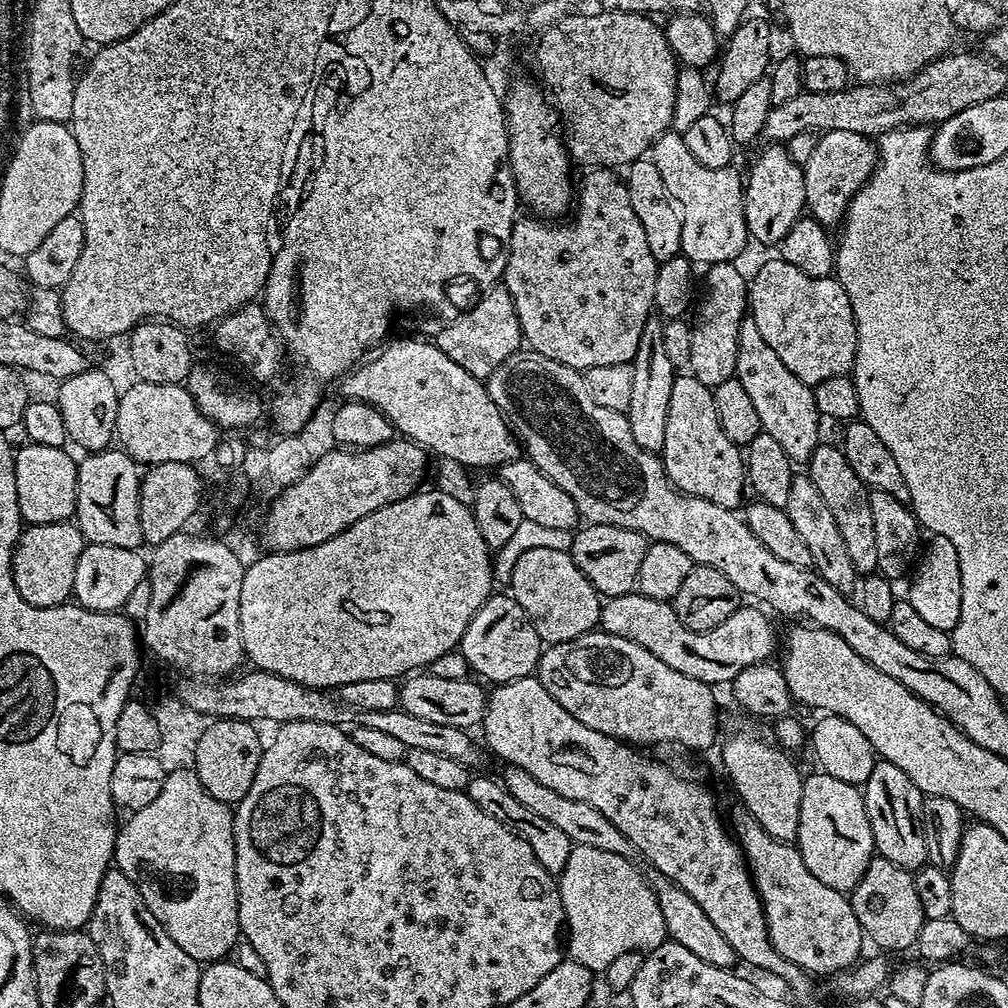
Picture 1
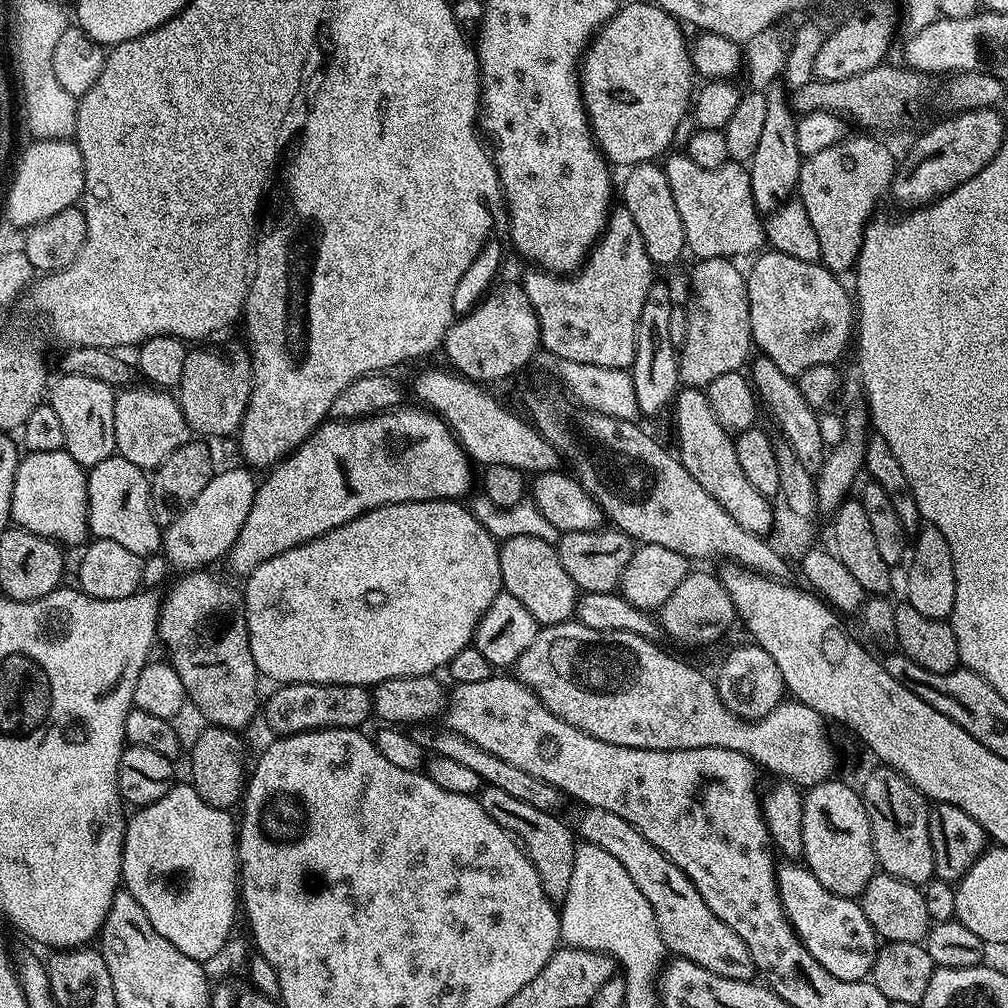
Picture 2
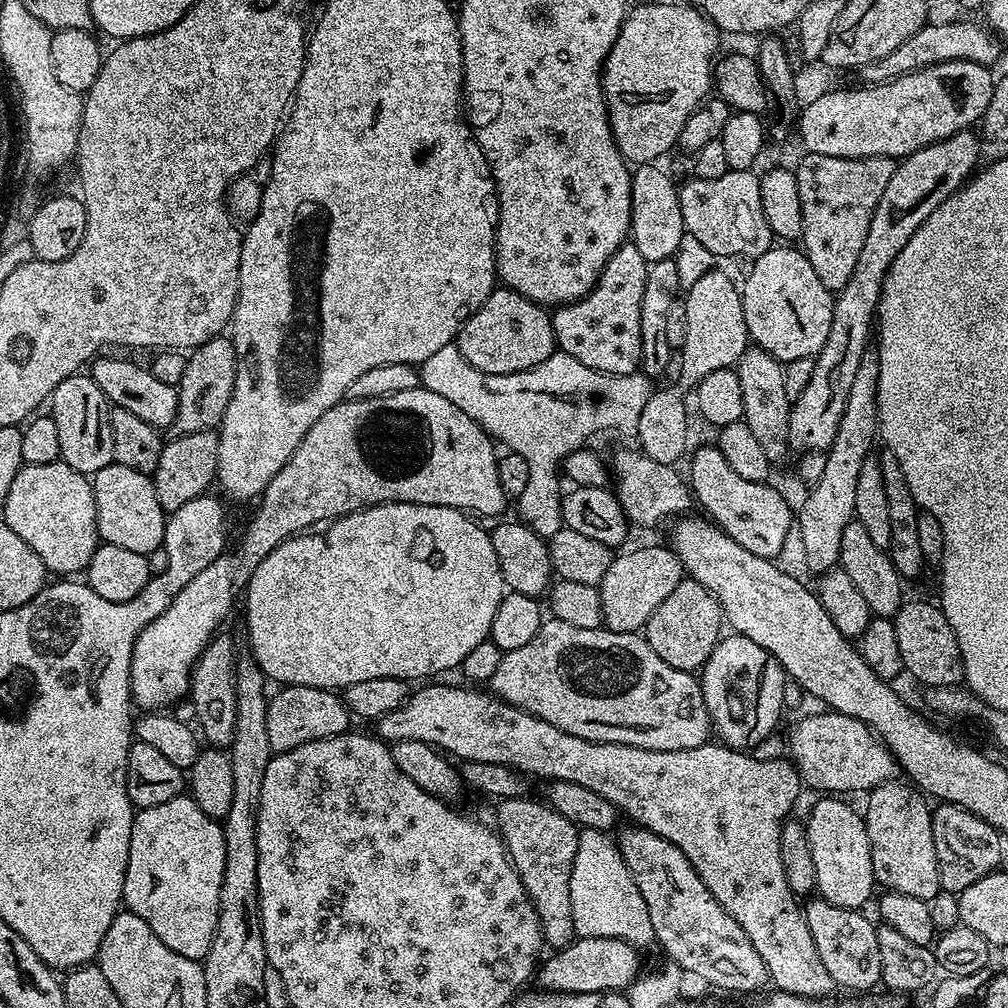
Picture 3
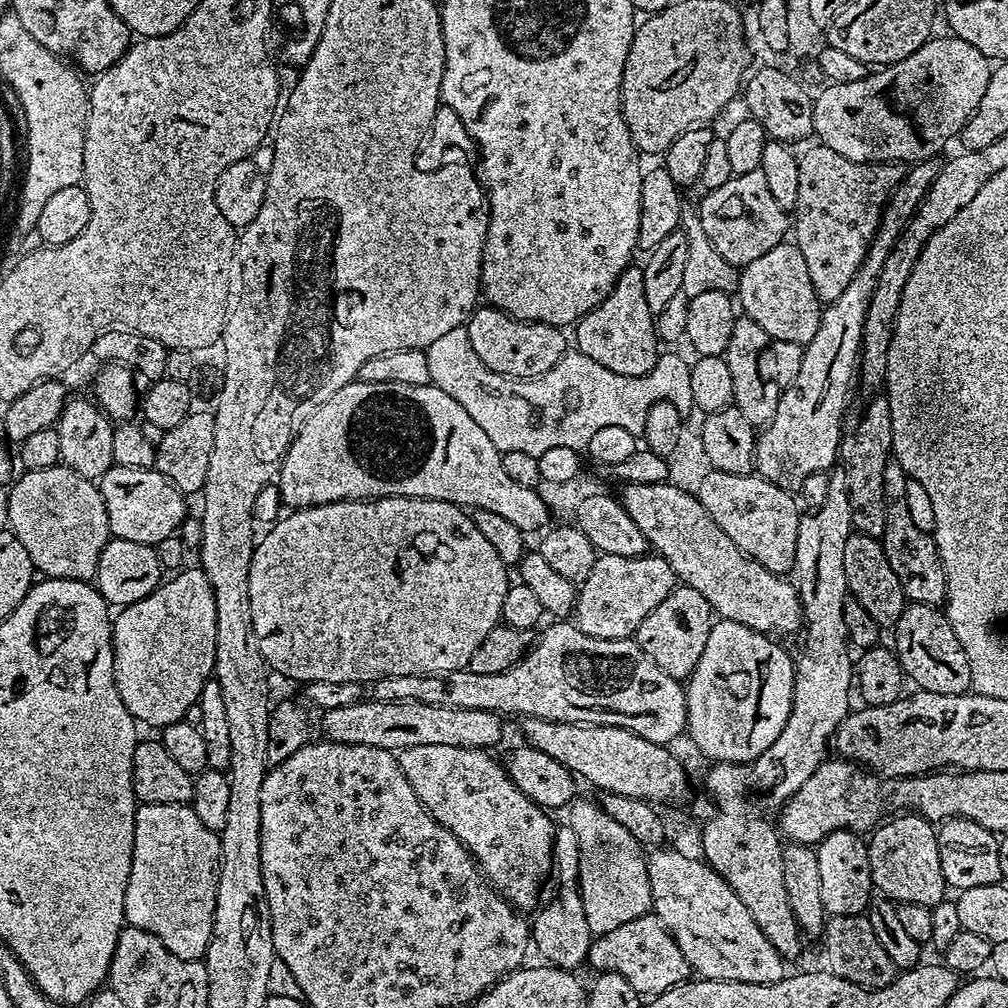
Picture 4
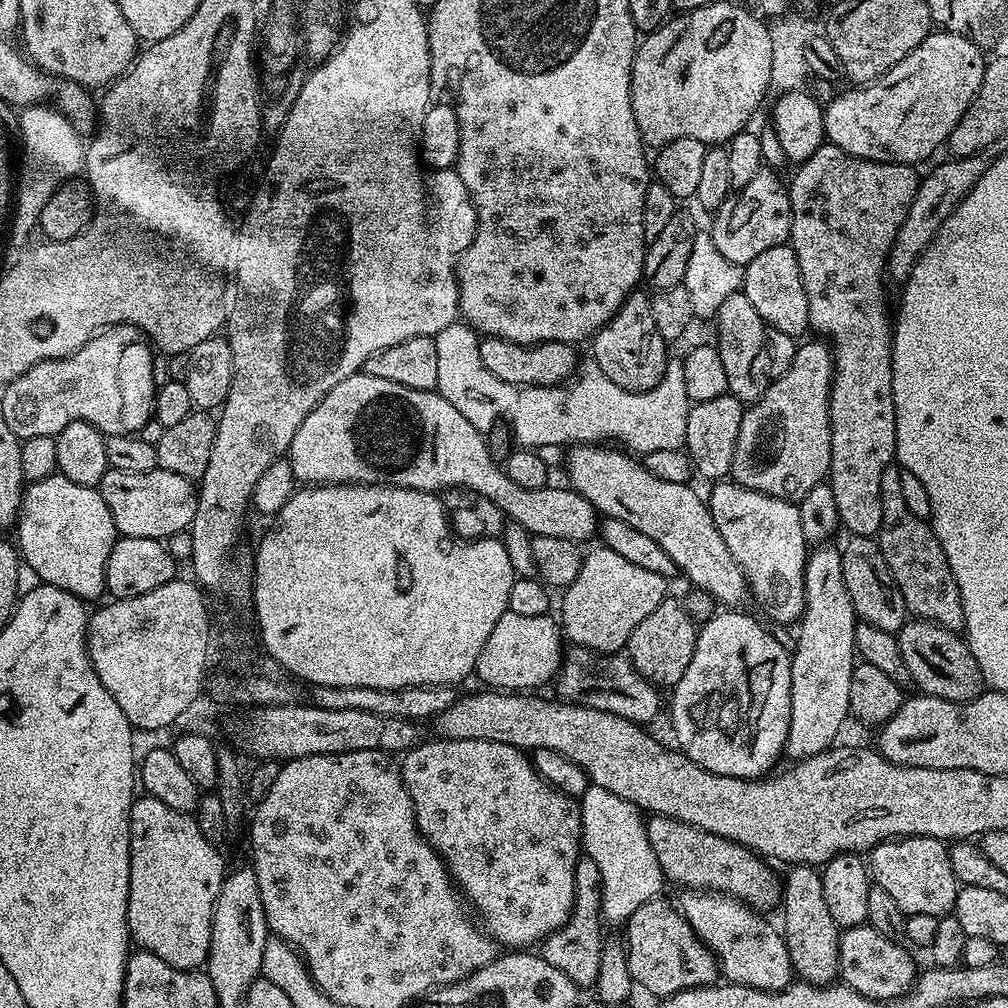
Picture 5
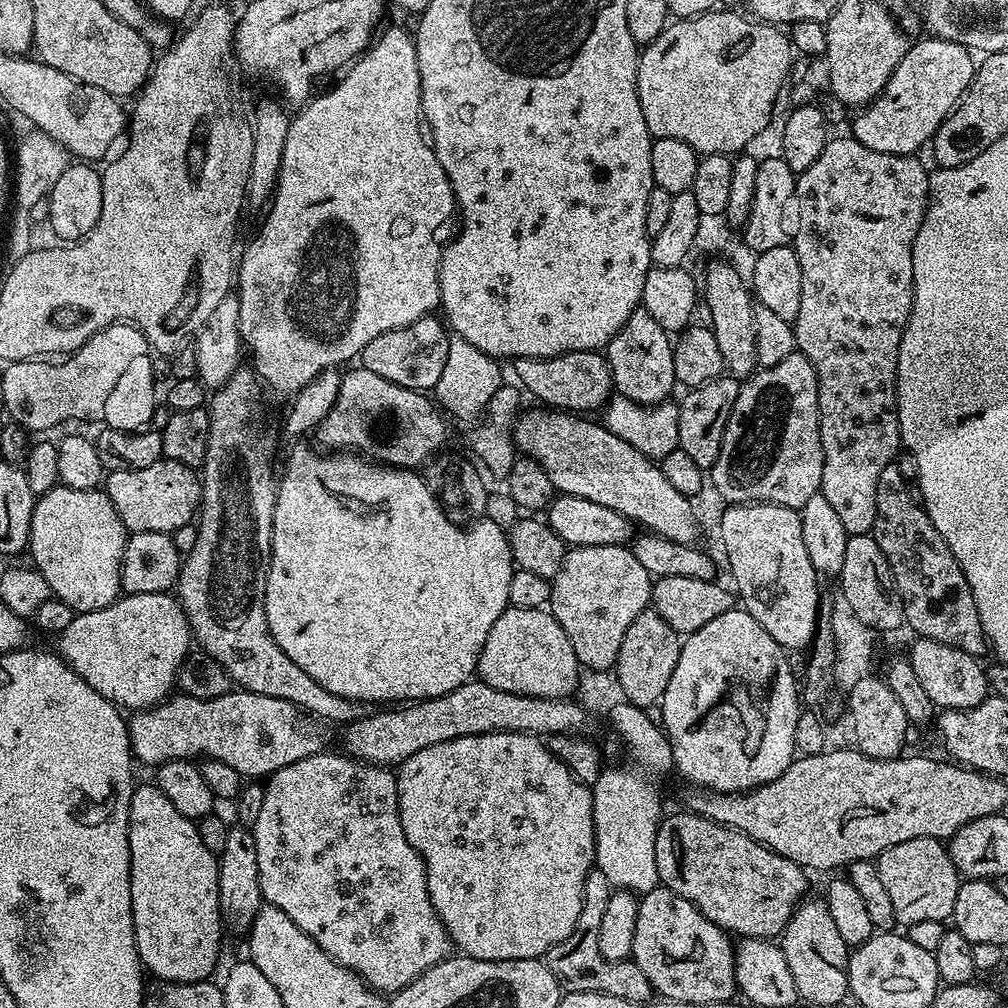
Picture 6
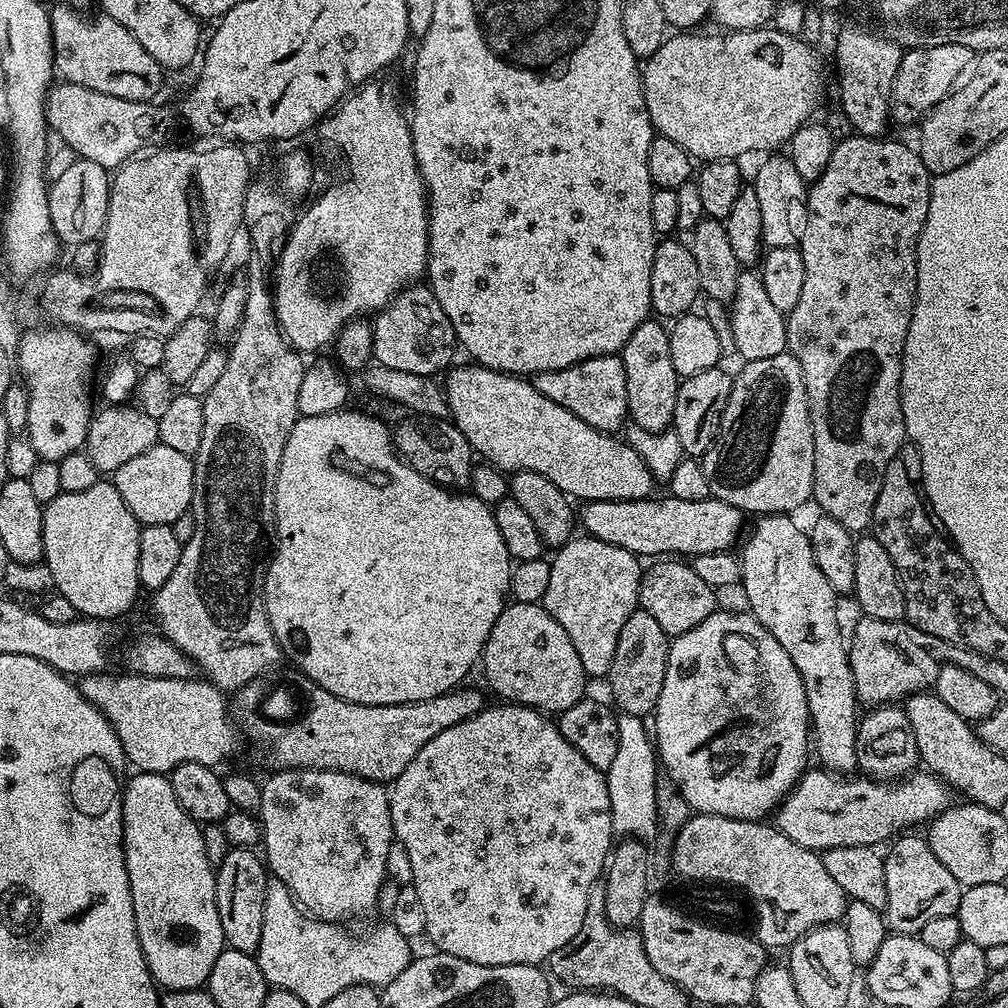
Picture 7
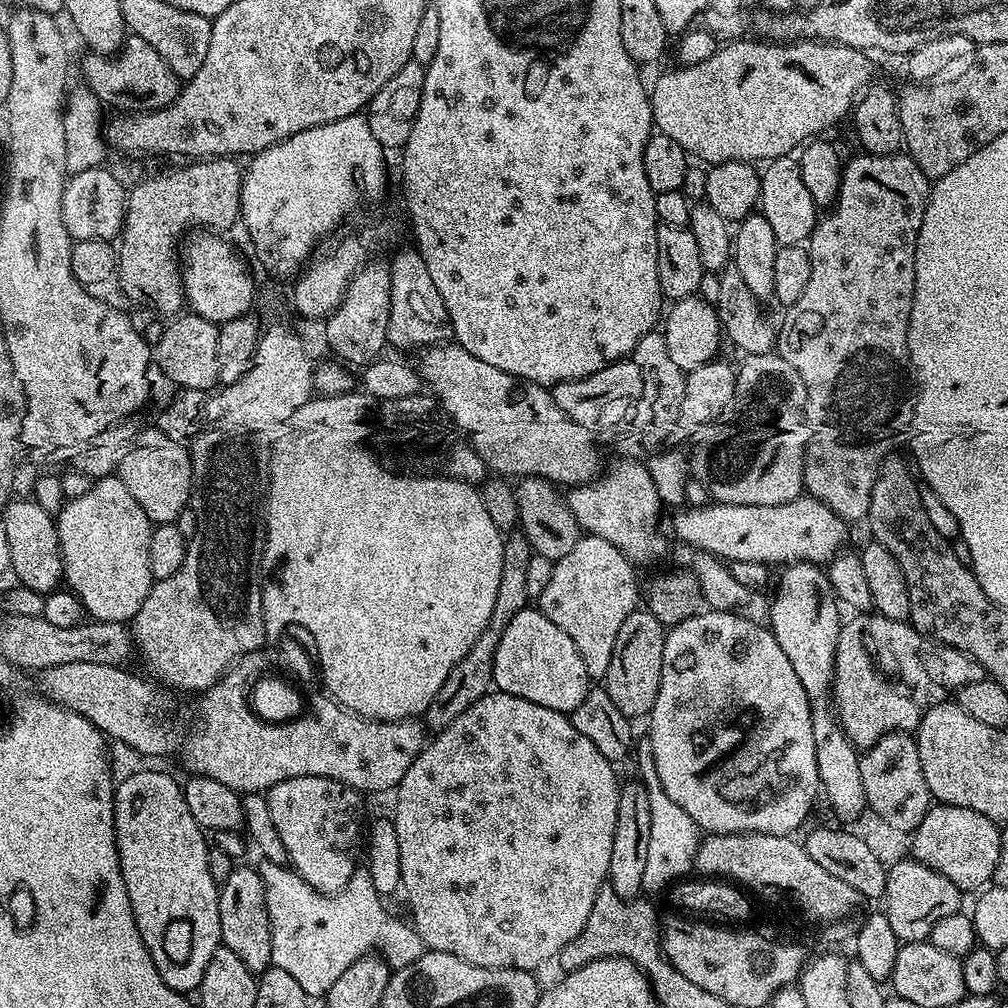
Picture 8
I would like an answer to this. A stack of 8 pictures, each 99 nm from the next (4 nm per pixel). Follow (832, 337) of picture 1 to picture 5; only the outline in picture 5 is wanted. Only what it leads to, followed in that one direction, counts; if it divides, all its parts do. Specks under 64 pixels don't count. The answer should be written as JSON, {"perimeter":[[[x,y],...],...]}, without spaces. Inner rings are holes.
{"perimeter":[[[788,244],[770,246],[770,250],[758,254],[758,258],[754,258],[743,267],[745,280],[742,290],[746,298],[750,298],[750,306],[758,310],[765,325],[771,331],[790,334],[793,338],[800,338],[803,332],[807,333],[810,310],[806,302],[802,274],[798,270],[798,258],[792,247]]]}

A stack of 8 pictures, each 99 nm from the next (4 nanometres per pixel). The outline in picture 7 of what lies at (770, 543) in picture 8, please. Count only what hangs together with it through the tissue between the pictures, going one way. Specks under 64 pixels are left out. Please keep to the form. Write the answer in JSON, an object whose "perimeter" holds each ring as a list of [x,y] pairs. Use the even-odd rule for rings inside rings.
{"perimeter":[[[671,494],[665,500],[589,500],[579,509],[578,524],[587,535],[598,538],[602,542],[610,542],[614,546],[622,546],[622,550],[630,550],[637,558],[664,558],[671,554],[676,558],[691,558],[702,554],[726,552],[733,547],[732,543],[741,539],[745,531],[745,513],[730,506],[726,502],[709,498],[704,501],[686,502]]]}

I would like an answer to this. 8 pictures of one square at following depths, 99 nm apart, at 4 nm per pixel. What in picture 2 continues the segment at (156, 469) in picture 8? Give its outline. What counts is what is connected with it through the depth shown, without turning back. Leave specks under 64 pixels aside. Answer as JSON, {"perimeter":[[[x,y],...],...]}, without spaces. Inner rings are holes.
{"perimeter":[[[114,454],[87,469],[87,474],[89,533],[97,540],[118,542],[125,550],[142,557],[159,553],[162,548],[162,526],[154,522],[148,489],[150,480],[145,469]]]}

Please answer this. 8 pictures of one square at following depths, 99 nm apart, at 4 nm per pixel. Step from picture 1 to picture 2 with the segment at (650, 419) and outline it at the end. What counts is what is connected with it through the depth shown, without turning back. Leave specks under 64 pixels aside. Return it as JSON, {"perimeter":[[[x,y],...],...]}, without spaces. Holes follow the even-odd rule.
{"perimeter":[[[653,282],[650,294],[646,294],[646,303],[642,306],[642,314],[638,317],[636,345],[634,346],[634,362],[631,366],[634,382],[634,398],[638,400],[640,416],[656,416],[664,406],[675,401],[678,389],[681,387],[678,352],[670,342],[670,310],[674,307],[672,292],[666,285]]]}

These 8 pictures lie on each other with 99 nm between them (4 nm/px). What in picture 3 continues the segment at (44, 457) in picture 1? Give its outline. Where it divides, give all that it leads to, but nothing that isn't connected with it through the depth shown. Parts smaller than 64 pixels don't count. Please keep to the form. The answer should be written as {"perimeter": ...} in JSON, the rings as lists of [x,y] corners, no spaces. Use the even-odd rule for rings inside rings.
{"perimeter":[[[61,459],[55,460],[54,462],[42,462],[41,464],[24,464],[18,470],[18,474],[14,474],[14,482],[10,482],[10,490],[6,494],[6,502],[2,505],[2,512],[4,512],[4,516],[2,516],[3,524],[10,526],[10,530],[14,530],[14,534],[18,534],[18,538],[22,538],[22,542],[26,542],[26,546],[30,546],[30,550],[34,550],[34,554],[38,554],[38,558],[42,558],[44,567],[49,573],[83,573],[85,569],[87,569],[90,558],[97,550],[98,537],[96,535],[96,503],[94,502],[94,494],[92,493],[92,482],[85,473],[74,470],[70,465],[64,463]]]}

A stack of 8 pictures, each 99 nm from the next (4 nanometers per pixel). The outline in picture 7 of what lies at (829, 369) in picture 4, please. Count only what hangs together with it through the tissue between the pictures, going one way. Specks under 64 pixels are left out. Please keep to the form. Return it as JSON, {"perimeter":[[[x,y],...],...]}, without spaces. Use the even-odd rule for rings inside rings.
{"perimeter":[[[785,350],[782,354],[774,354],[774,358],[758,358],[749,360],[743,365],[744,369],[735,373],[730,390],[728,405],[724,411],[724,417],[720,419],[720,434],[712,448],[702,458],[705,476],[709,479],[709,490],[717,500],[726,502],[730,506],[740,509],[745,514],[792,514],[795,508],[800,508],[804,503],[812,500],[812,487],[814,486],[814,434],[812,433],[812,419],[810,418],[810,406],[806,394],[806,382],[802,378],[802,366],[798,366],[798,358]]]}

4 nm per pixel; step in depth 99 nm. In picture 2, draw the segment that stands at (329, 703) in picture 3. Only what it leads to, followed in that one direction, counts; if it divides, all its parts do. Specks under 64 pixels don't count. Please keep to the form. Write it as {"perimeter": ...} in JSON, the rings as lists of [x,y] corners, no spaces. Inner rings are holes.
{"perimeter":[[[282,684],[275,690],[277,692],[274,693],[265,704],[263,701],[262,716],[265,716],[265,718],[268,719],[269,726],[280,736],[293,736],[299,732],[313,732],[319,728],[360,728],[361,726],[364,726],[364,723],[366,723],[368,719],[371,721],[374,716],[372,711],[372,693],[362,684]]]}

